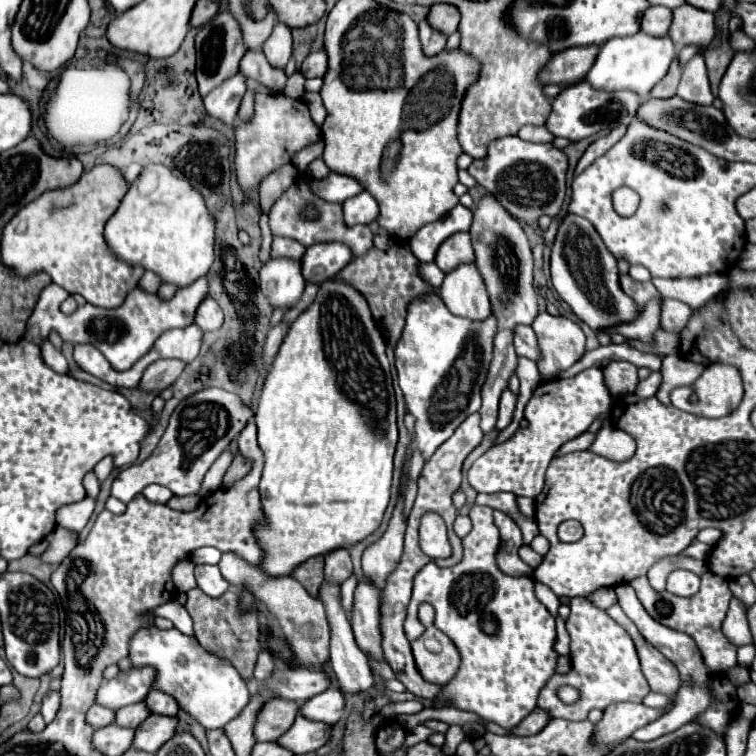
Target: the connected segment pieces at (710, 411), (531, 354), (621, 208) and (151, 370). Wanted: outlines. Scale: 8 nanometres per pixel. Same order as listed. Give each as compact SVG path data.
M727 363L709 365L693 385L675 387L671 391L671 395L669 395L671 403L677 409L699 415L699 417L723 417L723 415L735 411L735 407L741 403L741 397L743 397L741 373L739 373L739 369L735 365L727 365Z
M517 327L515 329L515 351L519 357L527 357L531 361L541 359L541 353L537 347L537 337L531 327Z
M621 187L613 191L613 207L619 215L633 215L637 211L639 205L639 195L635 195L635 191Z
M159 359L155 365L147 367L143 375L143 383L139 387L141 389L167 389L183 373L185 367L187 363L179 359Z

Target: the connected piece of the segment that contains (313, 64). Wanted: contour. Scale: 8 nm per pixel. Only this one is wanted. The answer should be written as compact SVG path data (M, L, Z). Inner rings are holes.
M325 49L309 53L301 65L301 75L303 77L323 77L327 73L327 53Z

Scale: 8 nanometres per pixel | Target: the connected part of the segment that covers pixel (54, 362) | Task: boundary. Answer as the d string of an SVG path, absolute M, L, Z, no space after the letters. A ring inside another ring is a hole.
M45 339L45 341L41 343L41 353L43 353L45 363L47 363L53 371L57 371L57 373L67 373L67 369L69 369L67 359L63 357L63 353L61 353L59 349L53 347L53 343L51 343L49 339Z

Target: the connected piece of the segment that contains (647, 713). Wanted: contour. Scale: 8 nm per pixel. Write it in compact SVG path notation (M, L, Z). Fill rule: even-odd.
M615 703L607 707L603 713L603 719L597 723L595 741L597 743L617 743L623 739L629 739L635 729L655 721L661 711L655 711L645 705L635 703Z

